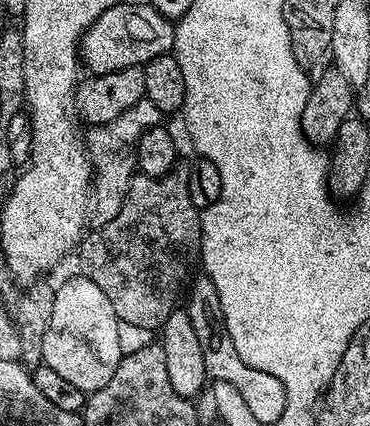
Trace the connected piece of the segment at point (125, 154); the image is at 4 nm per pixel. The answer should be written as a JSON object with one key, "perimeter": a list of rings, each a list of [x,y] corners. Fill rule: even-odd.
{"perimeter":[[[148,100],[134,103],[130,111],[122,111],[118,119],[110,119],[105,125],[91,126],[86,133],[88,160],[94,170],[94,213],[100,216],[101,222],[114,219],[128,194],[132,178],[136,176],[136,144],[149,125],[159,122],[162,114],[154,103]]]}

